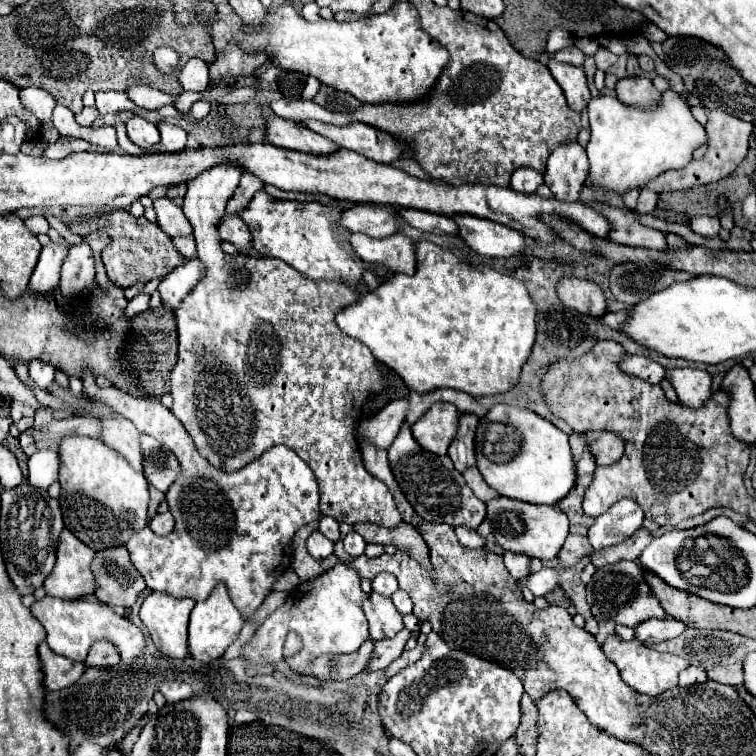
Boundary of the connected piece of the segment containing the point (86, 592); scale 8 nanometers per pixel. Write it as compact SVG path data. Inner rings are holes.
M62 530L56 550L56 564L44 580L48 596L56 598L84 598L94 594L94 576L90 572L94 550L76 540L70 530Z

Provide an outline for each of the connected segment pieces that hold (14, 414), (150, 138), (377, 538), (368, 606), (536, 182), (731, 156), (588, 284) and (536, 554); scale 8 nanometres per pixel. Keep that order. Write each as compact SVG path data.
M18 402L11 403L11 418L13 422L17 422L24 416L34 416L35 411L29 406L20 404Z
M134 116L126 122L126 130L128 130L128 138L140 146L140 148L152 148L154 144L160 142L160 132L154 124L150 124L148 120L140 118L140 116Z
M360 522L360 524L354 524L354 530L366 542L374 542L374 544L382 544L382 546L394 544L400 552L406 552L410 558L420 562L426 570L432 568L428 546L424 544L424 538L408 522L400 522L396 528L384 528L384 526L376 526L370 522Z
M374 592L368 594L368 598L364 600L364 614L370 624L372 640L392 638L404 628L400 612L394 608L392 600L386 596L378 596Z
M518 168L510 180L510 188L520 194L534 194L540 184L542 184L542 174L530 168Z
M712 110L708 114L708 124L706 124L708 152L704 154L704 158L698 162L690 162L688 166L684 166L680 170L662 172L660 176L646 182L642 188L652 190L656 194L662 194L662 192L674 192L674 190L688 190L696 184L710 184L710 182L716 182L720 178L726 178L744 160L744 156L748 152L748 138L752 134L752 128L754 128L752 122L744 122L732 114L726 114L724 110Z
M564 276L558 284L558 298L572 310L590 314L594 318L602 318L606 312L606 300L600 290L600 286L592 280L580 280L580 278L568 278Z
M494 498L486 504L486 520L492 524L492 534L496 544L504 550L526 554L538 560L552 560L558 556L566 536L568 536L568 520L564 512L554 506L536 506L528 502L518 502L510 498Z

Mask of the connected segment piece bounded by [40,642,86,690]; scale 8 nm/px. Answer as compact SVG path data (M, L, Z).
M46 642L40 644L40 660L44 666L44 686L48 690L60 690L72 686L86 670L84 662L72 662L54 654Z

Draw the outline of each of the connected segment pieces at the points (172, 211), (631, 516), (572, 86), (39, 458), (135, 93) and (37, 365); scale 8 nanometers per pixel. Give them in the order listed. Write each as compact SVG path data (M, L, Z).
M166 196L154 200L154 210L158 214L158 226L168 236L192 236L192 226L188 224L188 218L184 216L182 208L174 206Z
M624 498L616 502L608 512L596 518L596 522L590 528L590 544L594 546L594 550L620 544L642 526L642 520L642 508L634 500Z
M550 60L548 68L550 68L554 80L564 90L568 106L574 112L582 112L586 108L588 100L590 100L590 90L588 90L586 74L584 74L582 66L570 66L570 64L562 64L562 62Z
M40 448L28 458L28 484L46 490L58 480L58 452L52 448Z
M132 86L126 92L136 106L142 106L146 110L156 110L156 108L162 108L166 104L174 104L174 100L176 100L176 96L164 94L156 88L150 88L150 86Z
M32 360L30 376L42 390L48 390L48 384L52 384L52 380L54 380L54 368L52 368L52 364L46 364L42 360Z

